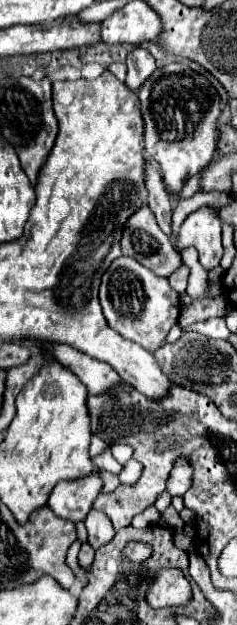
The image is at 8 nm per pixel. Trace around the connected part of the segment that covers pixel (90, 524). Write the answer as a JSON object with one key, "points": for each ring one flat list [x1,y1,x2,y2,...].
{"points":[[91,509,87,519,85,519,85,527,89,531,89,545,93,549,103,547,105,543,109,543,115,535,115,529,111,525,111,519,103,513,103,511,95,511]]}

